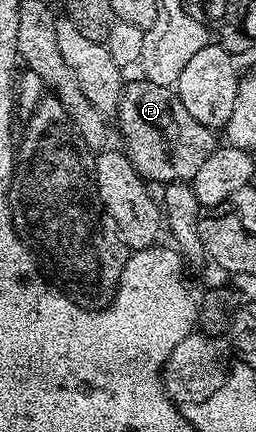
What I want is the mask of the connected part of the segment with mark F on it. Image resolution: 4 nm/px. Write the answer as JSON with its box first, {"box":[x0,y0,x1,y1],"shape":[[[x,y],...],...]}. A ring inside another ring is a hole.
{"box":[115,79,219,183],"shape":[[[138,79],[124,86],[121,90],[121,102],[115,114],[117,125],[121,128],[121,133],[125,136],[127,152],[131,163],[137,168],[137,172],[145,178],[146,182],[161,181],[168,183],[171,181],[192,182],[193,177],[207,163],[207,159],[219,147],[219,137],[214,130],[203,127],[199,119],[194,119],[187,107],[183,107],[181,100],[177,98],[176,92],[170,86],[156,85],[144,79]]]}

